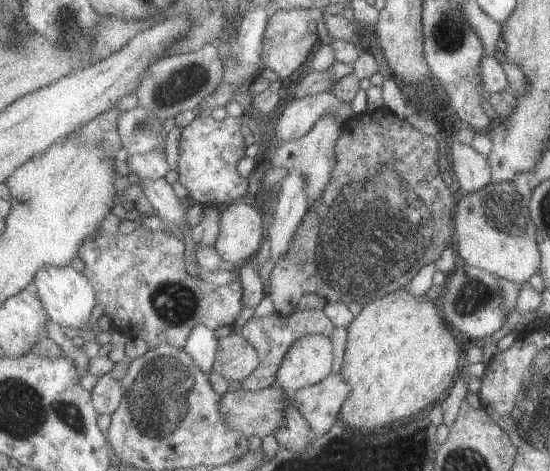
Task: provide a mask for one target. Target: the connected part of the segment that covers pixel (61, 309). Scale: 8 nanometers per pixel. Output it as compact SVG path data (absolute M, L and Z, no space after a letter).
M54 265L43 266L32 282L34 292L40 297L48 316L60 326L82 330L82 326L90 320L92 310L97 304L97 292L90 279L83 271L76 270L70 265L57 267Z

